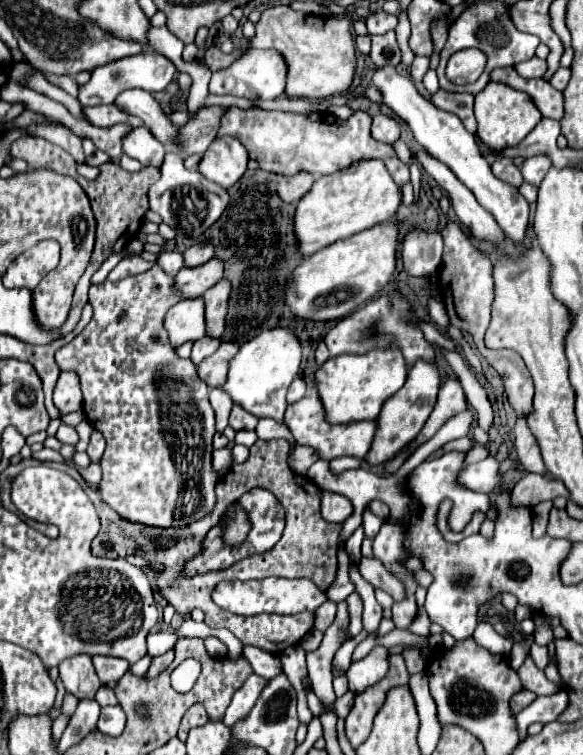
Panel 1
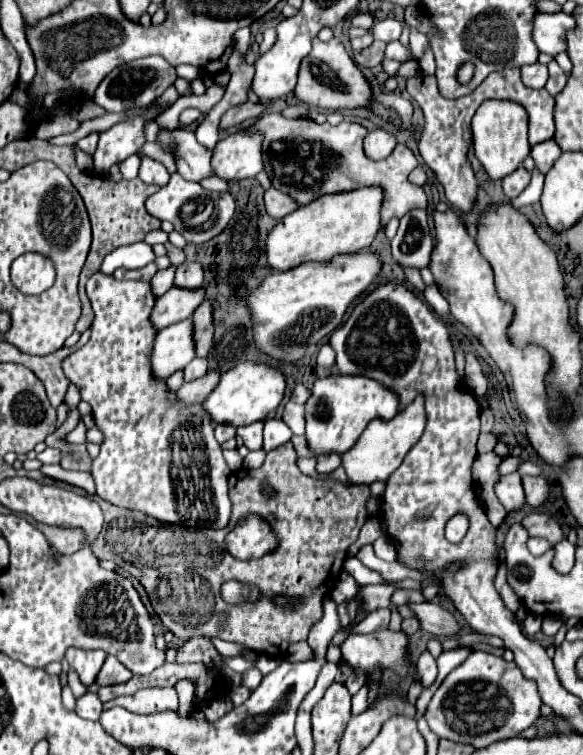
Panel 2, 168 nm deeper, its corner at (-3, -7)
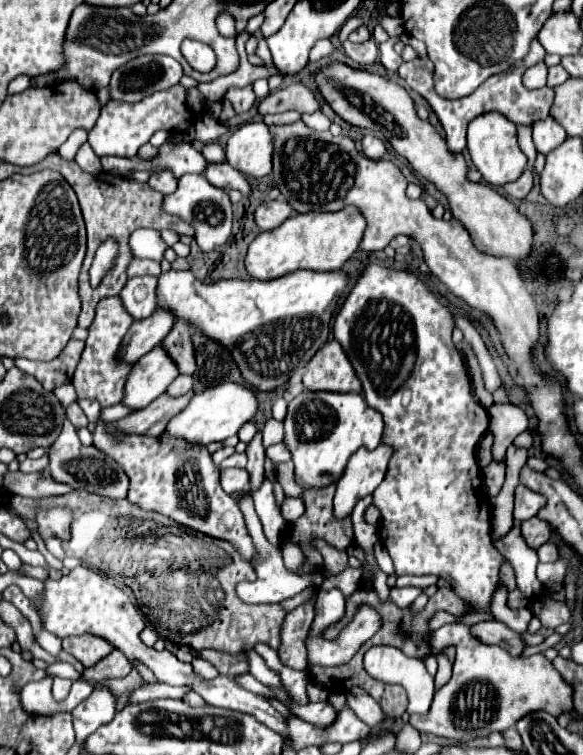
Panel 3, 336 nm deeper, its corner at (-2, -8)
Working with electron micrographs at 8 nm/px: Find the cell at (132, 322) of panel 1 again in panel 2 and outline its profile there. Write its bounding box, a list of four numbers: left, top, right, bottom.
[64,272,230,528]

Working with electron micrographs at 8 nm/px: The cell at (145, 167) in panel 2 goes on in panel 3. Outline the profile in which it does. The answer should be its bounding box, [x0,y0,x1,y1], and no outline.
[147,171,177,195]

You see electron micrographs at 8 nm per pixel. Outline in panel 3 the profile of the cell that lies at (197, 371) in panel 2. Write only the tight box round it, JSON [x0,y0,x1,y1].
[167,375,193,397]

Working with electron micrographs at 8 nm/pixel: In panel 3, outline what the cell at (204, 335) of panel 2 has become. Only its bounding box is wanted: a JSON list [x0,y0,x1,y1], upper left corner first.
[163,321,197,375]

